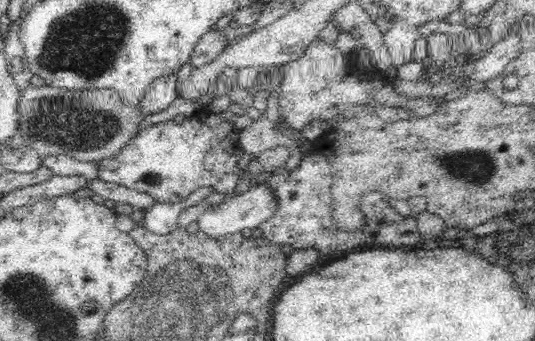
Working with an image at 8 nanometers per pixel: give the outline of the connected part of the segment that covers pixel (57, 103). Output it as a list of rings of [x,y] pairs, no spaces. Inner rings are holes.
[[[30,85],[20,92],[16,133],[21,134],[42,159],[65,154],[83,162],[99,162],[122,150],[139,133],[137,127],[145,118],[140,109],[139,105],[124,104],[113,89],[76,91]]]

